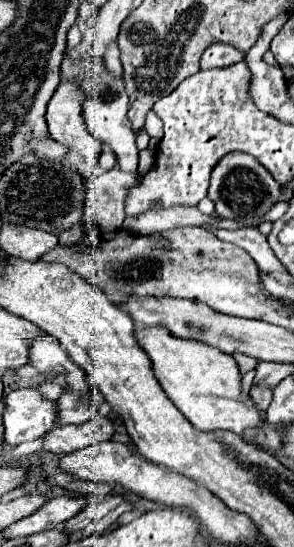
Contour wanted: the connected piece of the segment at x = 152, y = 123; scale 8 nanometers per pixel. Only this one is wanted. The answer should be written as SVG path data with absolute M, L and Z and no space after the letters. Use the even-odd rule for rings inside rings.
M153 110L147 114L144 128L150 134L150 138L161 139L163 137L163 122Z

